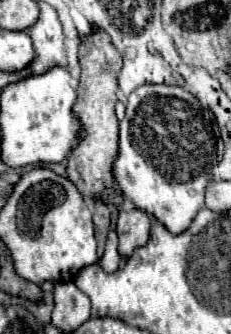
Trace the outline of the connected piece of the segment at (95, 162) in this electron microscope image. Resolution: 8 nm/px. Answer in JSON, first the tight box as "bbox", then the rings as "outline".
{"bbox":[67,28,123,206],"outline":[[[93,28],[91,34],[81,36],[79,66],[81,66],[81,78],[73,114],[81,124],[81,132],[79,132],[79,144],[67,156],[67,176],[85,198],[101,198],[105,202],[121,206],[123,198],[111,184],[113,178],[111,166],[117,156],[119,122],[115,118],[115,104],[117,104],[117,76],[121,72],[123,58],[113,46],[109,34],[101,28]]]}

